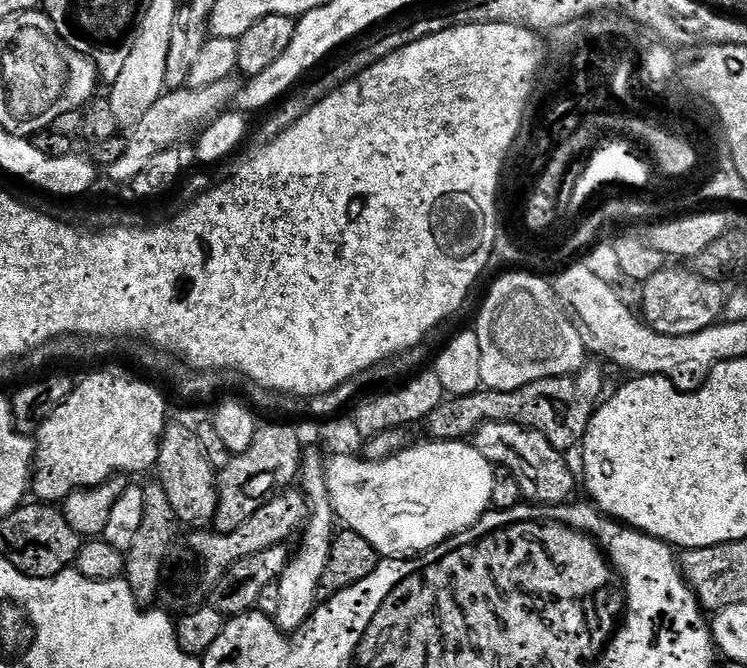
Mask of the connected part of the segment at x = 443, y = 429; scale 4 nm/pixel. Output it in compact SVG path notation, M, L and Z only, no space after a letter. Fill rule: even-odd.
M591 364L570 376L542 378L518 390L481 390L465 396L448 396L428 415L429 437L432 440L467 441L486 422L510 422L542 433L555 448L569 450L575 444L577 447L605 395L604 372L598 365Z

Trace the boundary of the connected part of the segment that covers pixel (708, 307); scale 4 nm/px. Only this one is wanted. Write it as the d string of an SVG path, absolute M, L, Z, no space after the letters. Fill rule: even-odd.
M665 266L642 284L644 290L643 319L664 336L689 336L706 330L721 319L726 303L726 292L714 280L696 275L684 266Z

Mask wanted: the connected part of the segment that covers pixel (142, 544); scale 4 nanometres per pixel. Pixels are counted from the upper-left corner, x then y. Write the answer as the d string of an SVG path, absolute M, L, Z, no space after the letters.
M145 483L143 490L142 522L134 543L124 557L124 576L137 602L148 606L160 595L160 575L164 569L166 554L178 535L178 521L175 510L170 506L170 498L166 498L166 492L160 483Z

